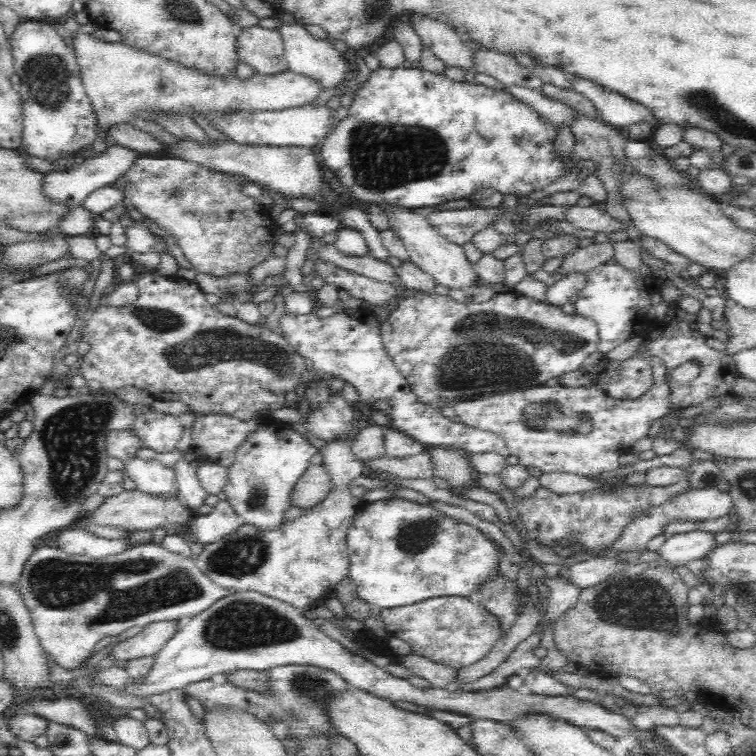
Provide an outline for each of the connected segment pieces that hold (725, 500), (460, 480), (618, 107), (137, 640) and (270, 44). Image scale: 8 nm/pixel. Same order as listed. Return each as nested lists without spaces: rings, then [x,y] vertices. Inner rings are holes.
[[[708,487],[700,489],[690,489],[682,492],[680,496],[668,502],[660,504],[660,506],[649,508],[642,516],[634,520],[634,524],[628,525],[624,530],[623,536],[614,544],[613,551],[628,551],[645,548],[650,540],[662,534],[666,525],[672,522],[702,522],[706,520],[715,520],[722,516],[728,515],[730,508],[733,507],[733,500],[727,492],[720,491],[717,487]]]
[[[427,447],[432,463],[432,474],[456,489],[474,484],[475,472],[465,452],[451,447]]]
[[[573,78],[573,90],[591,100],[593,106],[598,110],[600,120],[612,128],[618,130],[634,124],[648,124],[657,127],[659,124],[648,108],[644,108],[633,100],[630,100],[616,92],[606,90],[598,84],[590,83],[590,80]]]
[[[176,621],[155,622],[145,626],[138,634],[116,643],[108,657],[130,661],[142,656],[155,656],[162,645],[176,632]]]
[[[261,25],[248,26],[246,28],[237,29],[237,60],[240,63],[246,63],[252,70],[254,75],[259,76],[276,76],[276,74],[284,74],[289,71],[288,64],[284,57],[283,43],[280,33],[276,29],[264,28]]]

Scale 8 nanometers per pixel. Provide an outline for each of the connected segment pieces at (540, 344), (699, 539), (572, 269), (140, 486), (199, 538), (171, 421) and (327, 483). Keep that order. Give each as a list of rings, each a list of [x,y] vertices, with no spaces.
[[[516,291],[494,294],[494,296],[486,302],[469,304],[456,302],[448,295],[443,296],[432,292],[428,294],[414,292],[413,296],[407,297],[402,302],[399,302],[398,310],[392,310],[390,317],[384,324],[381,324],[381,339],[386,352],[394,361],[401,375],[407,380],[411,391],[417,396],[420,402],[429,405],[435,405],[435,403],[441,399],[449,403],[462,402],[462,400],[476,400],[486,396],[494,396],[501,392],[521,391],[525,388],[532,388],[532,386],[540,386],[544,384],[544,382],[548,382],[548,380],[554,382],[554,380],[557,381],[562,375],[578,370],[582,362],[584,362],[584,359],[588,358],[588,356],[592,356],[592,354],[596,354],[596,352],[601,354],[601,352],[599,352],[600,333],[598,333],[598,328],[593,320],[576,314],[565,314],[561,307],[555,307],[547,302],[534,301],[524,295],[518,294]]]
[[[696,530],[670,536],[658,552],[661,563],[677,567],[690,560],[704,559],[716,546],[713,533]]]
[[[608,241],[579,247],[562,258],[560,266],[552,272],[552,278],[558,280],[569,274],[586,274],[589,270],[612,260],[614,256],[612,244],[612,241]]]
[[[134,457],[125,462],[124,473],[136,484],[136,489],[152,495],[170,495],[179,500],[175,472],[157,460],[145,461]]]
[[[219,500],[213,512],[198,515],[189,522],[190,532],[198,544],[211,544],[236,531],[241,520],[230,503]]]
[[[148,410],[137,418],[133,432],[140,444],[154,453],[172,452],[182,436],[183,426],[174,415]]]
[[[309,465],[302,472],[302,476],[294,482],[294,488],[290,492],[290,506],[312,508],[326,498],[330,488],[332,480],[324,465]]]

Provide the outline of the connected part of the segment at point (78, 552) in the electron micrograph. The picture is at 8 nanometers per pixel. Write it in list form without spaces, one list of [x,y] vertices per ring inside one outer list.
[[[74,528],[74,530],[66,530],[60,538],[58,538],[59,550],[65,554],[72,556],[86,556],[93,560],[102,558],[110,558],[110,556],[120,556],[124,552],[128,552],[132,545],[127,539],[111,539],[99,538],[94,534],[86,532],[86,530]]]

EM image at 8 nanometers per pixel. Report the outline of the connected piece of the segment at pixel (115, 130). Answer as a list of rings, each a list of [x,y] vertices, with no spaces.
[[[121,123],[106,128],[108,135],[112,137],[116,145],[131,148],[136,152],[160,152],[160,143],[150,133],[142,132],[127,123]]]

